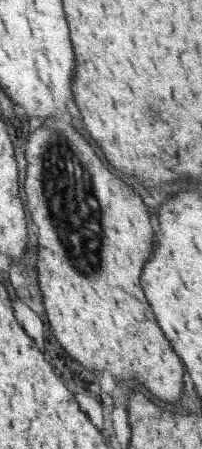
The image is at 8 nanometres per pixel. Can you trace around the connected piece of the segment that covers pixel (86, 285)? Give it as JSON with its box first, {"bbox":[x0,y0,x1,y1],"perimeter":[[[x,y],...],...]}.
{"bbox":[23,116,183,402],"perimeter":[[[52,116],[43,124],[31,128],[30,132],[31,136],[27,139],[27,150],[25,150],[25,154],[27,154],[27,180],[25,180],[23,190],[25,190],[31,220],[37,226],[37,232],[39,232],[37,282],[44,298],[46,315],[55,338],[65,348],[67,354],[73,360],[77,360],[83,368],[87,368],[87,370],[91,370],[95,374],[101,374],[101,372],[107,370],[107,372],[111,372],[111,376],[115,380],[131,380],[131,382],[141,384],[141,388],[145,386],[147,390],[153,390],[151,396],[157,396],[157,398],[161,398],[165,402],[179,402],[181,392],[183,392],[183,364],[181,364],[179,356],[173,352],[169,340],[163,336],[161,328],[157,326],[155,316],[153,316],[153,312],[149,308],[149,302],[145,300],[143,290],[141,290],[141,270],[143,270],[145,262],[150,258],[153,248],[155,248],[155,234],[151,230],[149,212],[147,212],[143,200],[123,180],[119,180],[119,178],[115,178],[111,174],[109,166],[105,166],[101,162],[99,156],[95,154],[95,150],[91,148],[91,144],[73,127],[71,119]]]}

